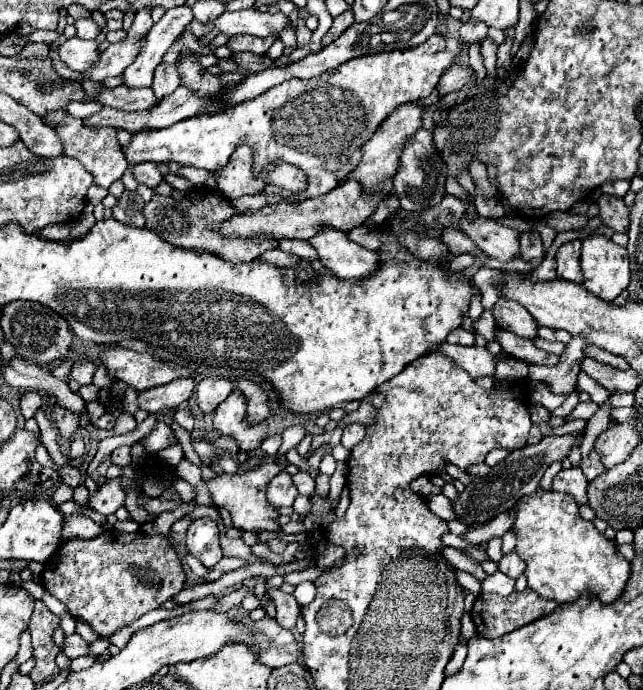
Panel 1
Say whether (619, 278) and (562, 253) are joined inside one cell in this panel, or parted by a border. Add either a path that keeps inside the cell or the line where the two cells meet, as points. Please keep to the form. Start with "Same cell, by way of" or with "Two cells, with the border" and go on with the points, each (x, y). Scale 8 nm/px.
Two cells, with the border (582, 241), (580, 265), (584, 276), (583, 283)

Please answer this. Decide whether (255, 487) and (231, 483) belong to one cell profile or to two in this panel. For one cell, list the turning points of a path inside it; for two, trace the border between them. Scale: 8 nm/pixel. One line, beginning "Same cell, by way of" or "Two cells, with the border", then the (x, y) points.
Same cell, by way of (240, 492)

